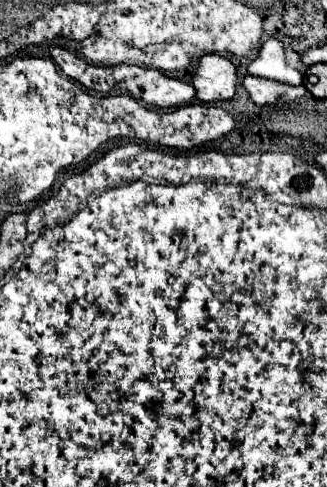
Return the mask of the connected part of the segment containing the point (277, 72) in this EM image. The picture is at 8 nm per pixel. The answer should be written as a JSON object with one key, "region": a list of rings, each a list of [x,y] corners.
{"region":[[[269,37],[261,45],[257,57],[247,65],[247,73],[257,75],[257,77],[269,77],[275,81],[285,81],[289,85],[303,83],[303,73],[299,73],[297,69],[285,63],[283,45],[275,37]]]}

